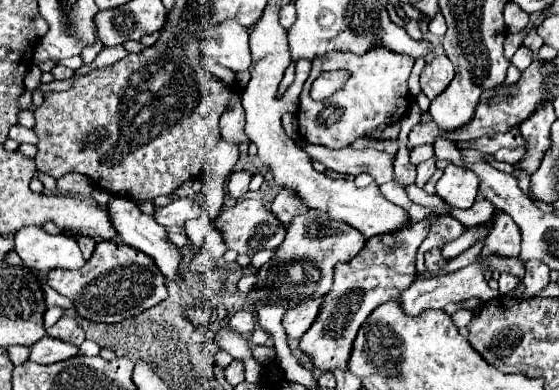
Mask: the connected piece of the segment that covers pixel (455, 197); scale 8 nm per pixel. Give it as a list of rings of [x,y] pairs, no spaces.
[[[449,164],[443,178],[437,182],[437,194],[453,208],[471,208],[477,196],[477,186],[479,178],[471,170]]]

